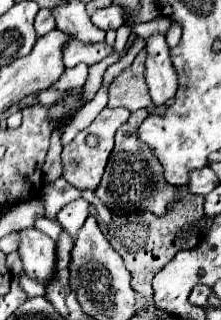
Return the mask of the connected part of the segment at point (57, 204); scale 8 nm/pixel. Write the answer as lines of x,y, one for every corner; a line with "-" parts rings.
57,179
57,181
49,183
49,185
43,185
43,193
45,193
43,203
45,203
45,217
47,217
47,219
55,219
57,211
59,211
65,203
81,197
81,191
75,189
73,185
69,185
69,183
67,183
65,189
61,191
61,179

